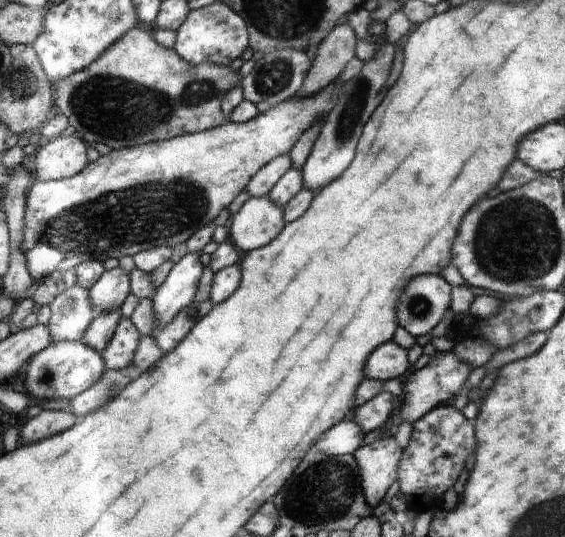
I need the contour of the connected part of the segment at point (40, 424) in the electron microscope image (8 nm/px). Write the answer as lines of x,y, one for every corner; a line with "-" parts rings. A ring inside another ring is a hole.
42,411
36,417
28,419
22,427
22,439
24,443
36,443
50,435
56,435
76,423
76,415
68,411

